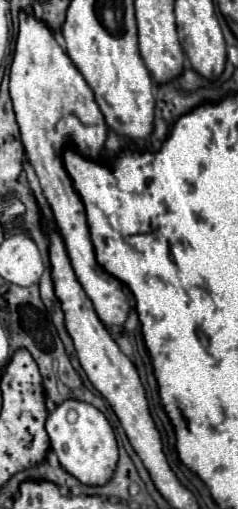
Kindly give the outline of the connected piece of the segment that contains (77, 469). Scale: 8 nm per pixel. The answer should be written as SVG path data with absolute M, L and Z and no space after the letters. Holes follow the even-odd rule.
M79 400L63 402L61 406L57 406L55 412L49 414L47 434L51 438L51 450L59 456L61 466L71 476L75 476L81 484L103 486L111 480L111 476L117 468L119 448L117 448L117 440L115 440L111 424L107 422L107 418L95 406L91 406L87 402L79 402ZM69 410L75 410L79 414L79 420L75 424L67 422Z

